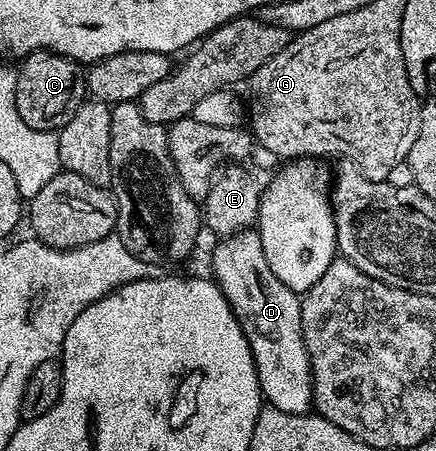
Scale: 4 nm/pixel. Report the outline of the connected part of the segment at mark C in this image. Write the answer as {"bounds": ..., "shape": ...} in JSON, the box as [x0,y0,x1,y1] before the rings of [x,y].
{"bounds":[16,50,86,132],"shape":[[[51,50],[30,52],[19,61],[19,64],[20,68],[18,67],[16,72],[16,105],[22,122],[26,122],[26,126],[34,130],[46,130],[47,132],[56,132],[64,128],[66,122],[70,122],[70,118],[78,114],[78,106],[82,106],[86,99],[86,76],[81,65]]]}

